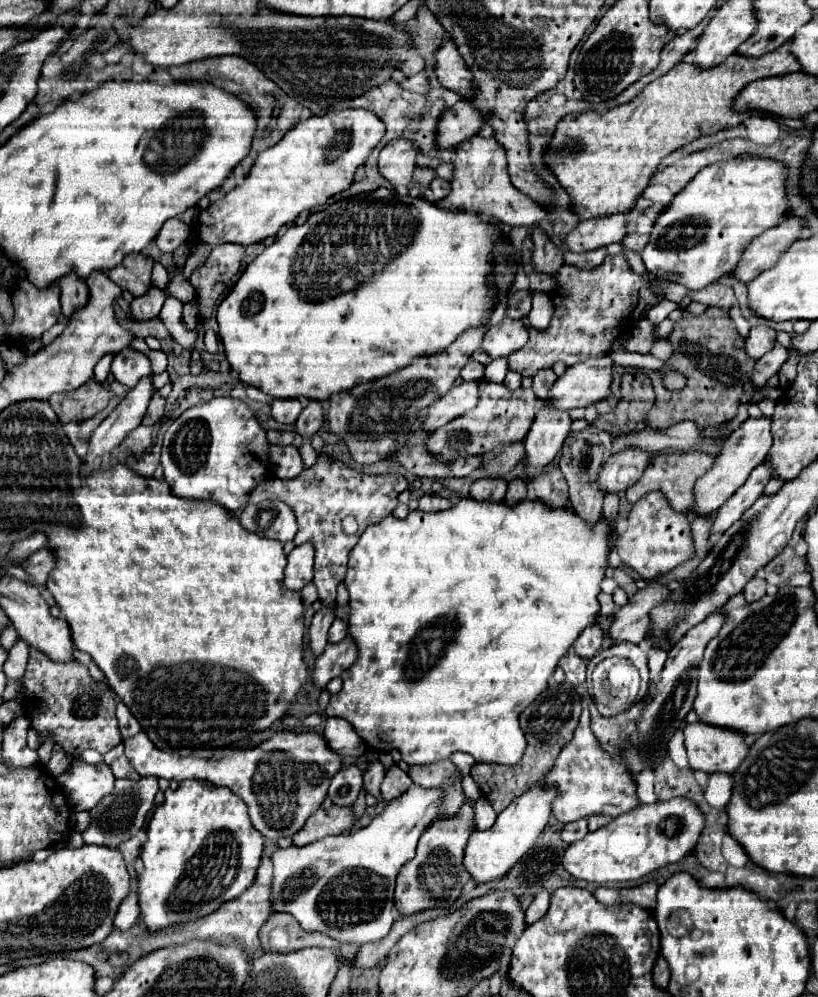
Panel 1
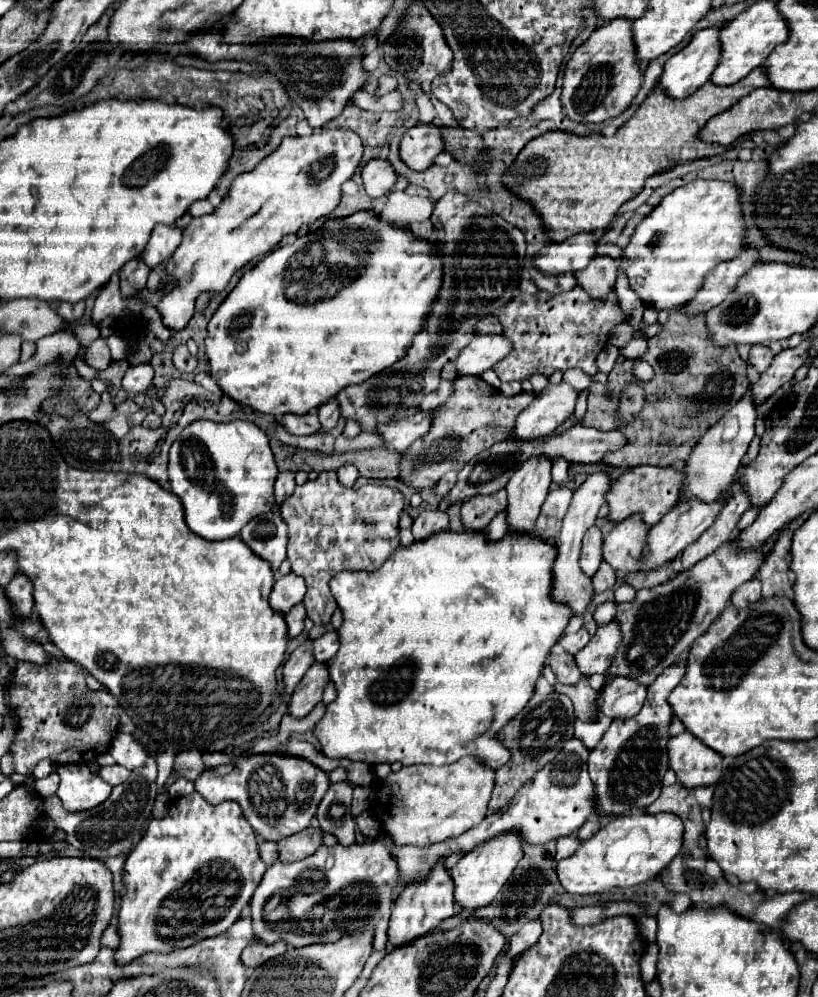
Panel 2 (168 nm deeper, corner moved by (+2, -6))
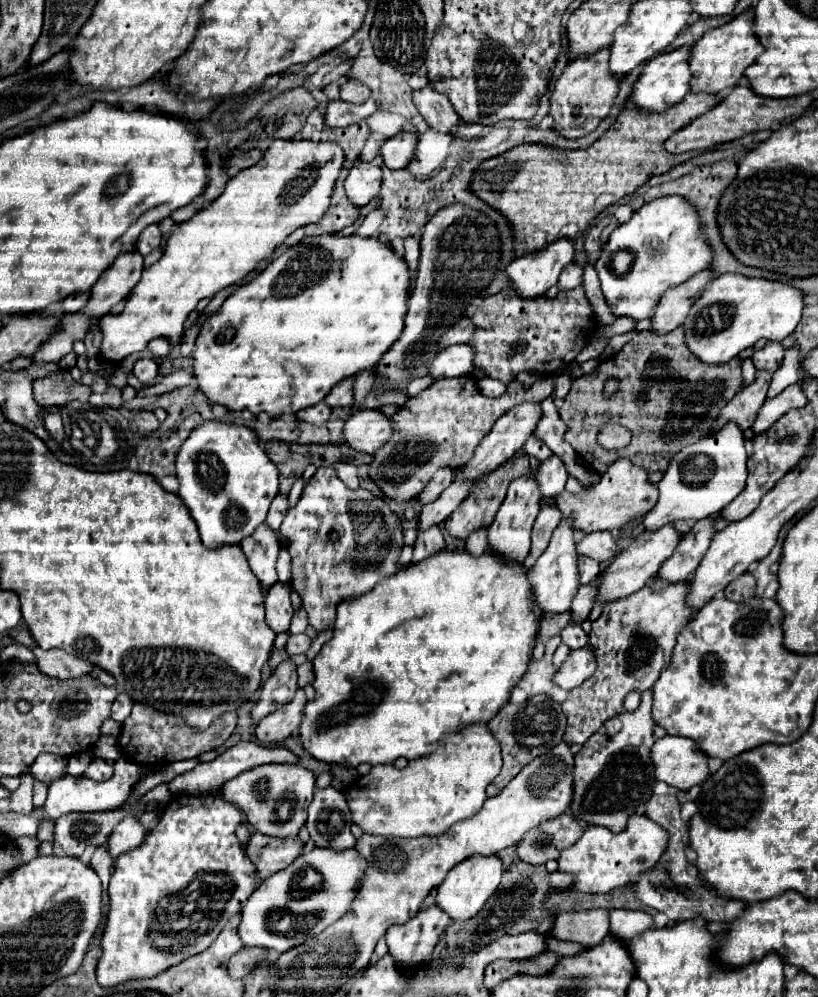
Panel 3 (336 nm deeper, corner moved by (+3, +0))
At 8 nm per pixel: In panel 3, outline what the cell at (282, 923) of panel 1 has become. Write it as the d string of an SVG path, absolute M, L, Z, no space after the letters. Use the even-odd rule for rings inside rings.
M241 948L237 954L231 956L227 970L231 970L231 976L235 978L245 978L251 968L255 968L255 964L259 964L261 960L275 960L275 954L263 948Z

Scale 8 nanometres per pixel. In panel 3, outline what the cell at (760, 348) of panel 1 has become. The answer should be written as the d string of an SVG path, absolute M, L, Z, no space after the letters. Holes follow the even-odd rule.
M769 342L769 344L765 344L761 350L757 350L757 352L753 354L751 360L753 360L753 364L755 364L757 370L775 372L775 370L781 366L783 356L785 356L785 348L783 348L783 344L781 344L781 342L779 342L779 344Z

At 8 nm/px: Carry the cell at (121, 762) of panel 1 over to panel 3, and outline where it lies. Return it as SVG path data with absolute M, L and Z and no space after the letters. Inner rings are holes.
M95 758L95 760L89 764L89 768L85 770L83 776L91 778L91 780L97 780L97 782L109 780L109 778L113 776L113 766L109 766L109 764L107 764L105 760L101 760L101 758Z

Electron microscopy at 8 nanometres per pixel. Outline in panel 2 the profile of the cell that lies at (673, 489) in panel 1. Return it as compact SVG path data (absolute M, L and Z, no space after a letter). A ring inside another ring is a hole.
M651 465L636 466L628 472L624 472L614 484L612 490L608 494L608 506L610 506L610 520L620 522L624 518L628 518L630 514L640 512L644 522L648 526L654 526L656 522L660 522L660 518L676 506L680 494L682 494L682 486L684 486L684 478L686 474L672 467L656 467Z

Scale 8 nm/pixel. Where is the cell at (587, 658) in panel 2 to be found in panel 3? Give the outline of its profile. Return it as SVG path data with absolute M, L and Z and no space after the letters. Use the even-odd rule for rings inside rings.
M579 648L569 652L567 660L555 672L553 682L563 690L573 690L583 684L595 672L595 654L591 648Z

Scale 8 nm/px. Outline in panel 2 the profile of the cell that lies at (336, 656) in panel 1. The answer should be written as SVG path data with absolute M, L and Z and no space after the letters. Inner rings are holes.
M324 662L312 664L310 670L304 674L304 678L298 682L296 690L292 692L290 714L296 718L306 716L320 702L322 692L328 682L330 682L328 664L324 664Z

